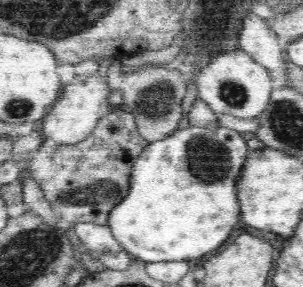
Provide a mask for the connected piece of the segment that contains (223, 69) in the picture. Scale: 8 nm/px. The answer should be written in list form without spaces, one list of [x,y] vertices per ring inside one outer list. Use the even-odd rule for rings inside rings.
[[[241,48],[233,52],[221,52],[215,58],[209,59],[196,78],[197,96],[203,99],[213,112],[241,119],[256,119],[261,112],[265,112],[269,96],[274,90],[270,72],[264,66],[257,64]]]

